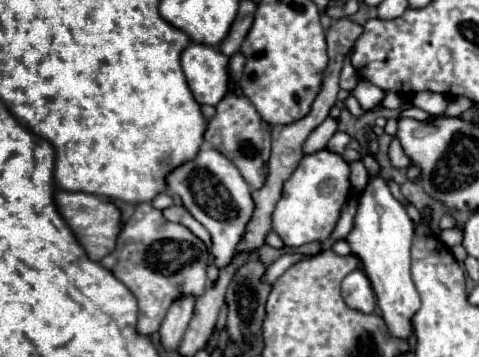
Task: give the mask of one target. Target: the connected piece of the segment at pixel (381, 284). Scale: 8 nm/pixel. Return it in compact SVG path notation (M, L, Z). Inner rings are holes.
M379 177L367 183L361 193L355 227L347 237L353 255L363 263L365 275L369 277L373 291L377 295L377 305L381 299L381 313L389 327L391 337L399 341L409 341L413 335L413 317L421 307L421 299L411 279L411 243L413 243L413 221L409 219L405 207L391 195L387 183Z

